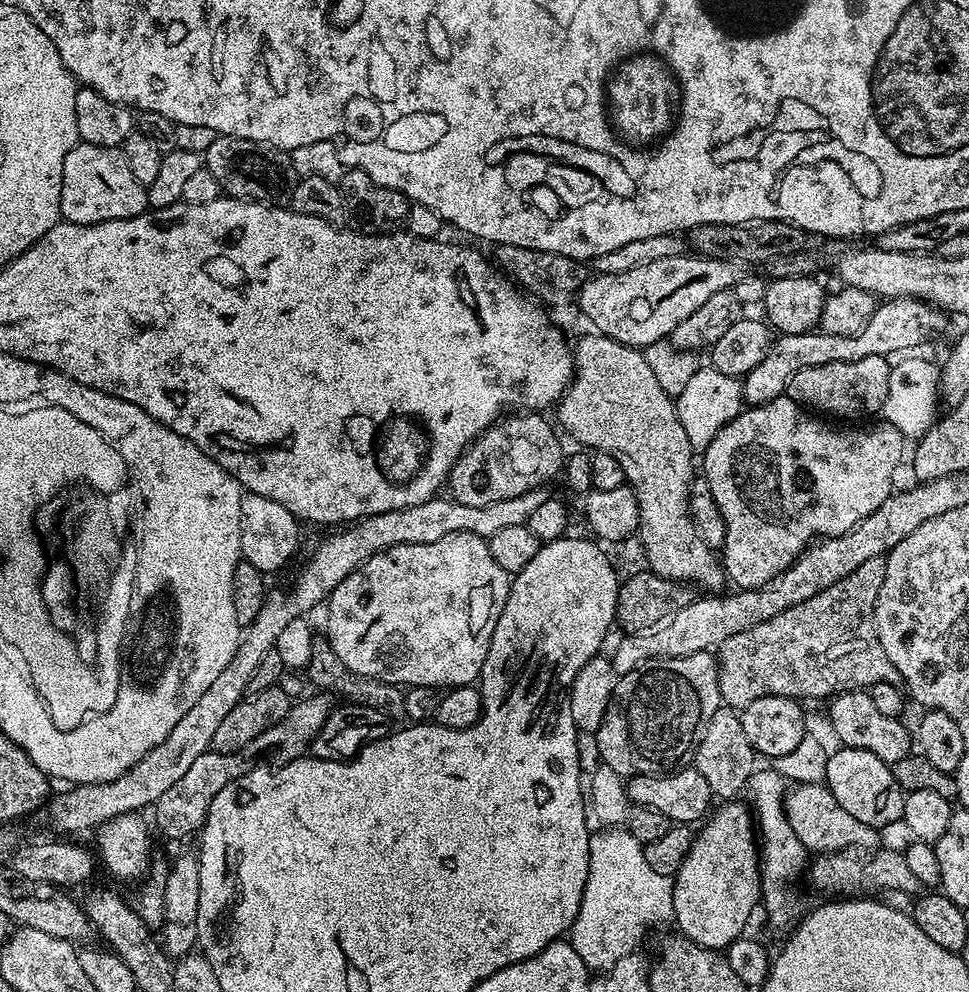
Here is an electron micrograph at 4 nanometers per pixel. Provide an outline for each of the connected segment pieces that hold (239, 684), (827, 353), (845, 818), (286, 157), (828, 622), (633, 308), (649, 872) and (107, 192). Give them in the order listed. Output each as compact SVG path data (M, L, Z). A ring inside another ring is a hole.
M541 486L521 496L506 498L502 502L490 502L486 506L466 506L451 498L433 498L406 510L390 510L377 516L366 516L345 527L343 531L333 531L336 533L329 540L322 541L309 554L304 569L296 576L296 585L289 596L279 596L276 590L269 591L262 610L258 610L258 618L254 618L249 628L243 629L238 650L234 650L234 658L230 658L230 666L226 666L226 670L222 670L222 674L218 674L218 678L210 682L210 687L203 692L202 698L198 698L198 702L194 702L191 710L186 710L186 715L179 720L178 726L174 726L174 730L170 730L170 734L166 734L166 738L162 738L162 742L158 742L158 746L154 746L154 750L150 750L150 754L142 757L126 774L101 784L78 784L69 787L69 792L64 792L61 796L53 795L46 804L49 822L60 832L91 833L107 820L113 820L127 812L151 809L158 802L158 798L162 798L162 794L166 794L166 790L170 790L170 786L174 786L174 782L178 782L178 778L186 774L194 758L211 749L219 724L253 687L252 679L263 666L264 659L275 649L282 629L308 614L304 612L311 608L316 608L319 604L321 607L336 589L338 582L342 582L342 578L349 576L374 554L390 550L394 546L438 542L438 538L446 538L446 534L459 532L487 538L509 526L527 524L530 513L541 502L550 499L548 490Z
M897 296L877 303L866 330L862 330L853 336L826 334L819 330L813 330L806 334L780 336L773 343L770 354L766 354L766 358L762 358L762 362L758 362L758 366L754 366L754 370L750 370L750 374L742 377L744 403L748 406L759 406L768 404L772 400L777 400L778 397L787 393L790 378L794 378L794 374L798 374L798 370L802 370L806 366L822 366L830 362L854 362L856 359L869 358L870 355L882 355L892 358L895 357L893 356L895 352L900 352L898 354L907 353L909 351L907 348L916 348L919 344L926 343L931 336L938 335L944 328L944 319L946 319L945 313L933 306L929 301L915 300L913 296Z
M797 783L787 793L784 814L790 826L794 828L794 833L812 854L872 850L881 843L879 842L881 833L877 829L866 826L866 822L858 822L858 818L846 814L846 809L834 799L834 794L830 794L830 790L823 783Z
M217 135L210 147L202 153L203 167L214 174L214 182L218 182L221 193L233 200L255 200L257 202L275 202L284 206L289 203L292 194L292 185L297 179L296 171L292 165L291 155L287 151L272 148L269 144L259 144L253 140L243 140L233 136Z
M885 557L870 558L854 574L846 574L842 582L826 586L814 598L726 638L718 647L721 701L739 710L758 698L785 696L807 702L819 696L831 698L841 692L870 690L883 680L899 685L898 670L886 658L876 629L878 590L882 590L885 578Z
M685 252L682 255L674 255L673 258L660 258L639 269L626 270L623 274L595 275L586 280L580 288L576 304L594 324L593 329L599 335L622 342L624 345L645 348L652 343L671 337L673 330L700 309L703 303L708 302L714 294L735 288L738 282L757 275L757 272L754 264L739 261L738 258L714 259Z
M616 826L611 830L593 831L590 836L590 862L588 863L588 877L582 894L582 906L578 906L578 918L574 918L570 929L570 943L574 950L578 950L578 958L593 973L607 974L622 958L637 951L644 940L644 935L651 928L672 920L673 877L657 874L646 863L644 845L634 838L627 827Z
M77 142L62 162L60 215L69 224L97 224L125 220L149 211L145 185L134 178L120 148L107 148Z

